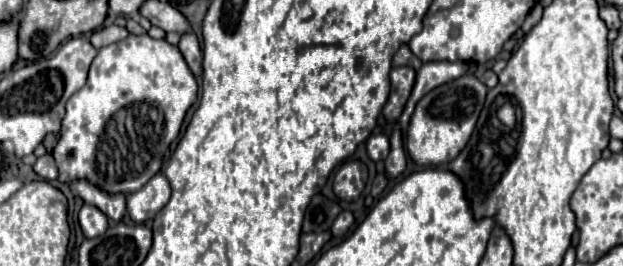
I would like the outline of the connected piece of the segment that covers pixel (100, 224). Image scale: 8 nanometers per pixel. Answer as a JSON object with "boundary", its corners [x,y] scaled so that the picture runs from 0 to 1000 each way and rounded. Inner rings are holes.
{"boundary":[[[132,774],[128,789],[128,850],[138,895],[154,895],[170,872],[173,820],[154,774]]]}

